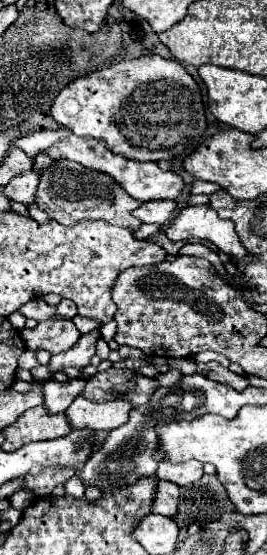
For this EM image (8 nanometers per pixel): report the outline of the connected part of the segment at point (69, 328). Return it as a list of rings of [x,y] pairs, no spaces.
[[[46,320],[38,322],[38,326],[32,330],[20,330],[20,336],[26,348],[32,352],[48,350],[50,354],[60,354],[78,342],[80,332],[72,320]]]

